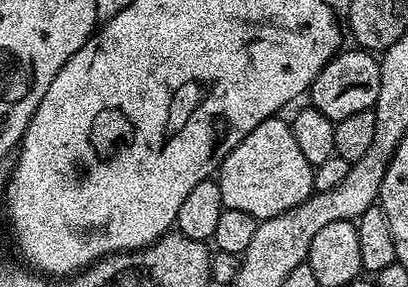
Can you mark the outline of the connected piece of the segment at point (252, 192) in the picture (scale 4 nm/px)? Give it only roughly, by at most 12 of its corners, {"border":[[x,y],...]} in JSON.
{"border":[[263,120],[217,173],[224,208],[268,220],[315,191],[290,123]]}

